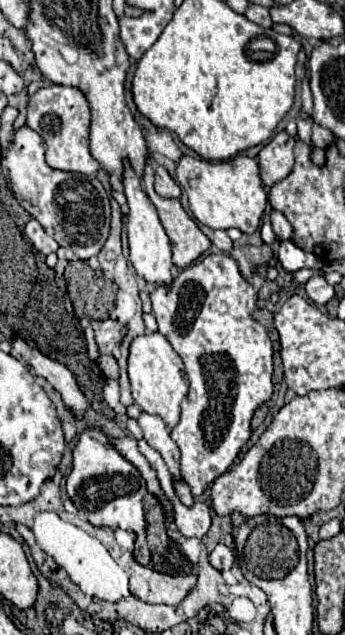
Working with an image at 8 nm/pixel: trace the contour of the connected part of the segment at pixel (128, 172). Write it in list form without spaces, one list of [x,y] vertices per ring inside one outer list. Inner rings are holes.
[[[124,160],[124,178],[122,178],[122,184],[124,184],[124,194],[128,198],[128,206],[130,206],[130,212],[128,212],[128,242],[130,242],[130,260],[138,272],[138,276],[142,276],[146,282],[154,282],[154,284],[170,284],[172,282],[172,250],[170,250],[170,242],[168,242],[168,236],[160,224],[160,218],[158,218],[158,212],[154,208],[154,204],[150,202],[146,190],[142,188],[142,182],[140,178],[136,176],[136,172],[132,170],[130,162]]]

